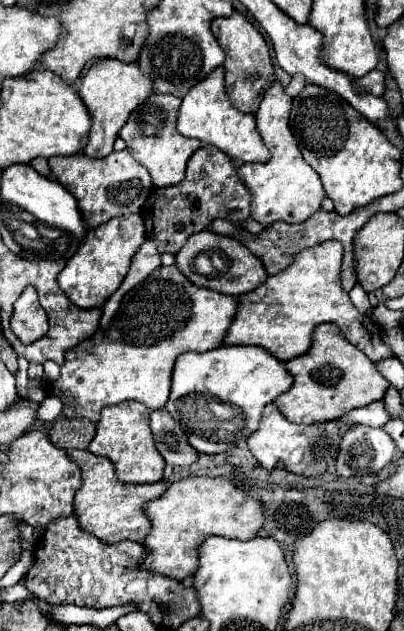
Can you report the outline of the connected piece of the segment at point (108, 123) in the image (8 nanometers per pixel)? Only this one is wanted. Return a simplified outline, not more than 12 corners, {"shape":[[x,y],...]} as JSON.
{"shape":[[94,62],[78,94],[92,126],[82,152],[108,156],[154,92],[136,64]]}

